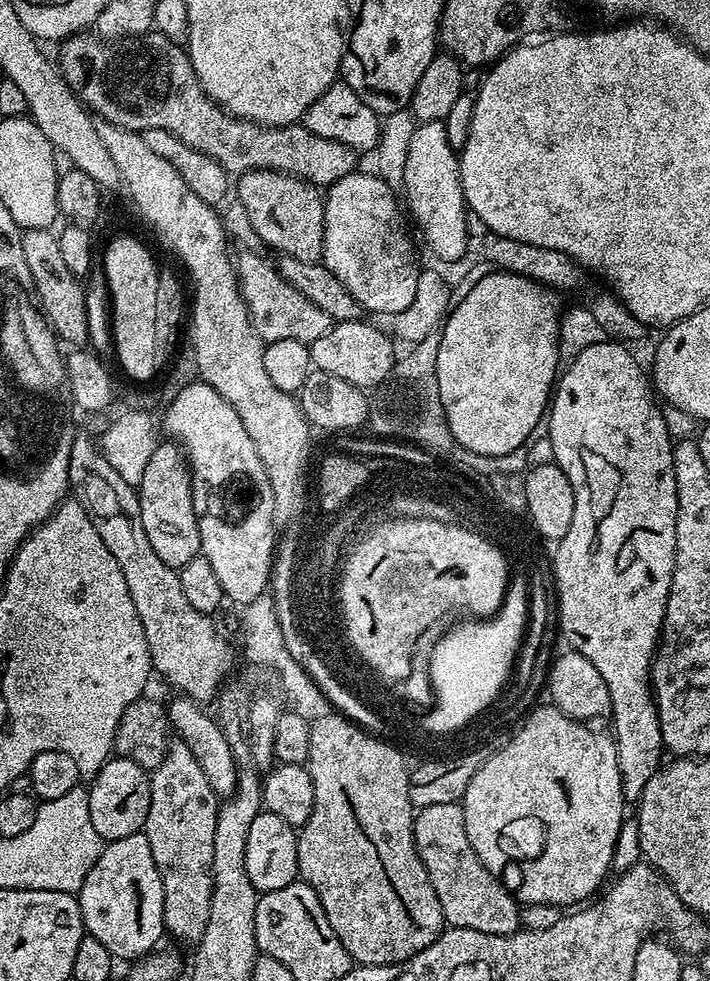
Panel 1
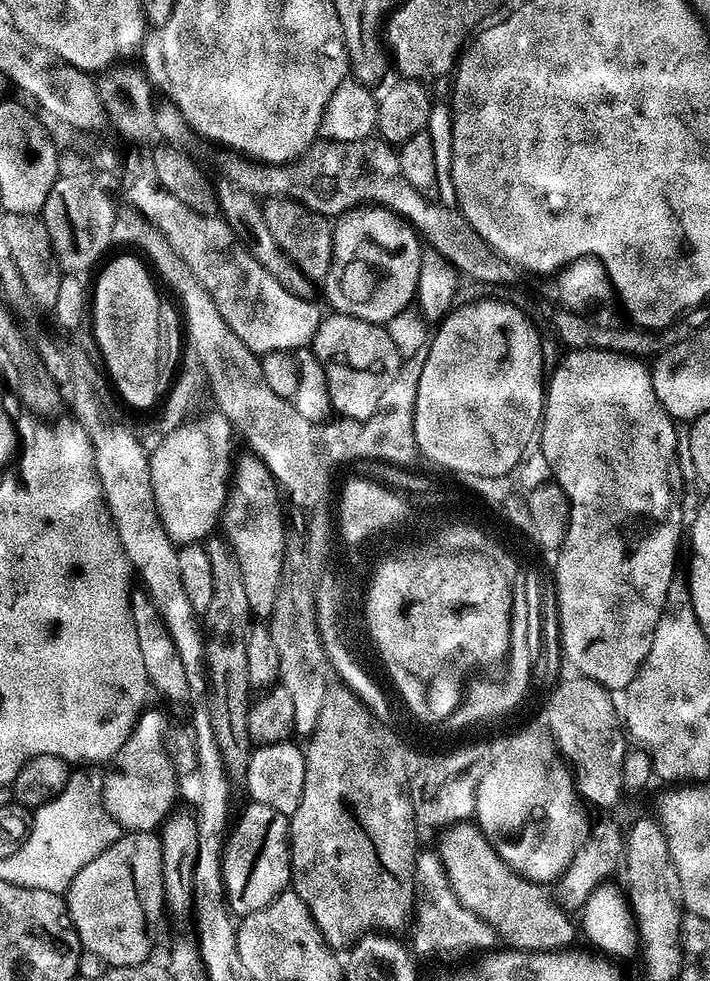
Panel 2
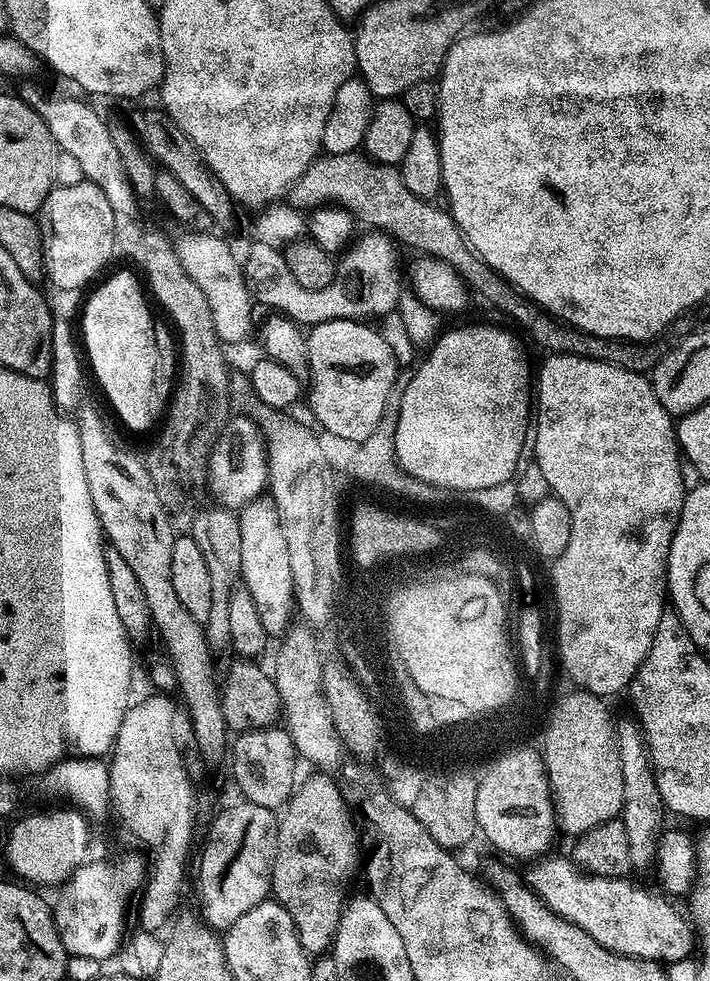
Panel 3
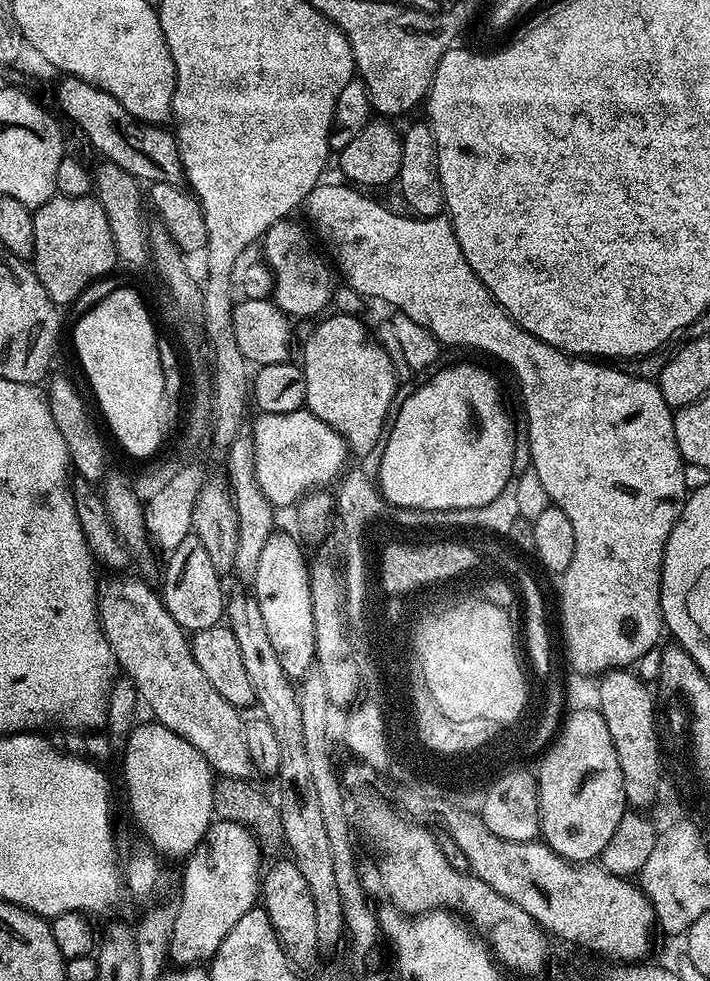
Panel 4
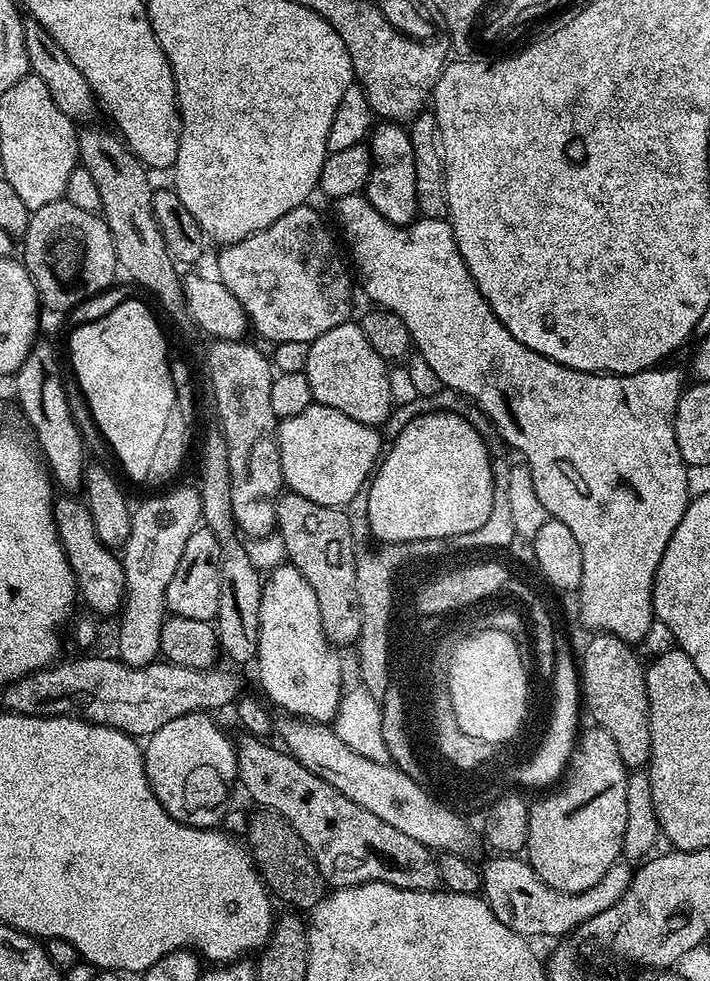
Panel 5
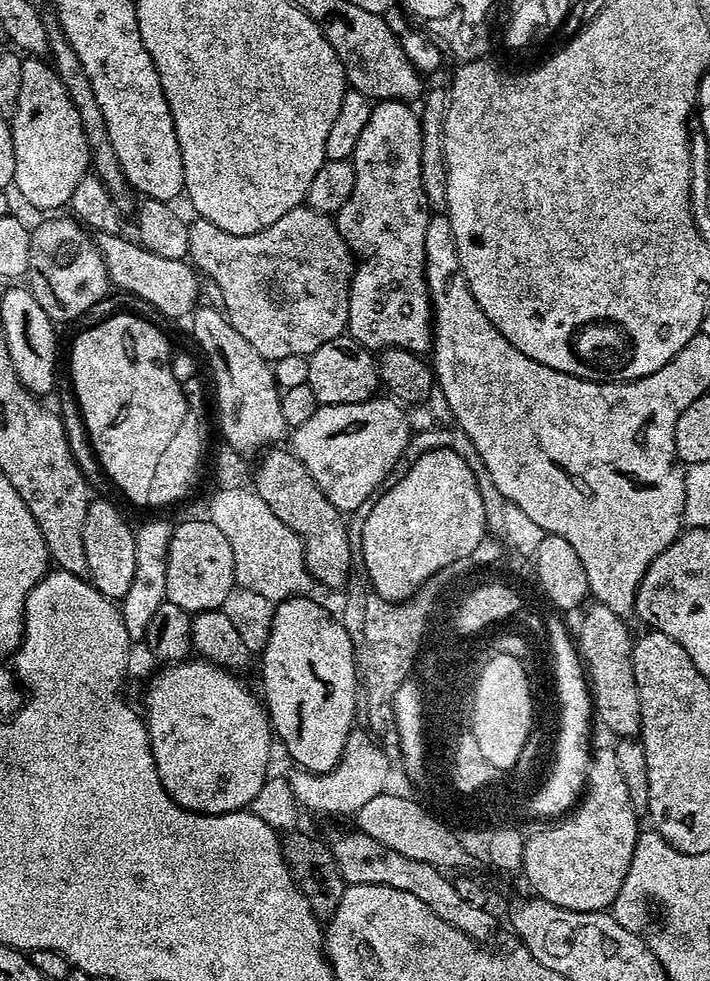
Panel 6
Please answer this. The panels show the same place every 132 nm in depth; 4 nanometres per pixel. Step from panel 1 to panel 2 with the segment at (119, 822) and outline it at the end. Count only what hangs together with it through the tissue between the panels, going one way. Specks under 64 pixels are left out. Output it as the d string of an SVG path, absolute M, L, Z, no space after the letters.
M142 711L126 742L118 754L112 757L112 769L103 773L102 798L105 808L121 829L129 832L156 832L173 811L172 803L176 796L178 800L176 769L169 763L162 741L165 730L162 713Z

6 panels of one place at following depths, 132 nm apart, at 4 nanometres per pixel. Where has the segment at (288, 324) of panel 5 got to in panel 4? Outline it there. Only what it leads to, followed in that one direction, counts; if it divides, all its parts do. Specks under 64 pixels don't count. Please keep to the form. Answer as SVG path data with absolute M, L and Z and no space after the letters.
M285 218L270 226L270 230L262 237L262 245L264 244L262 260L272 272L274 282L272 296L276 307L289 318L316 315L319 317L321 315L319 312L327 304L329 307L334 300L333 269L330 264L328 269L328 264L320 257L319 250L312 245L313 237L309 229L307 227L304 229L294 221L295 219Z

